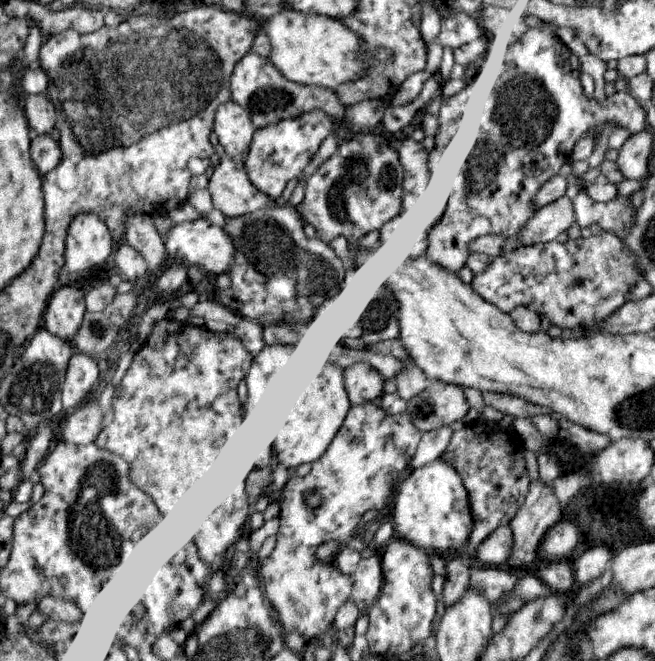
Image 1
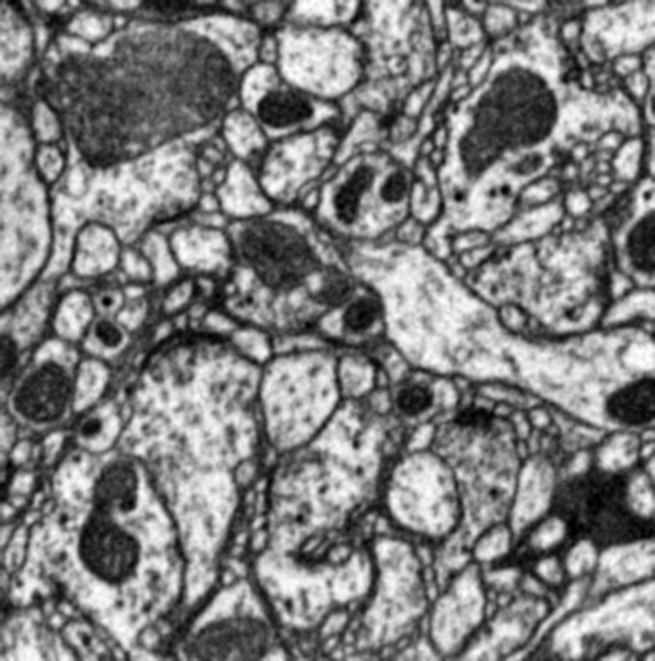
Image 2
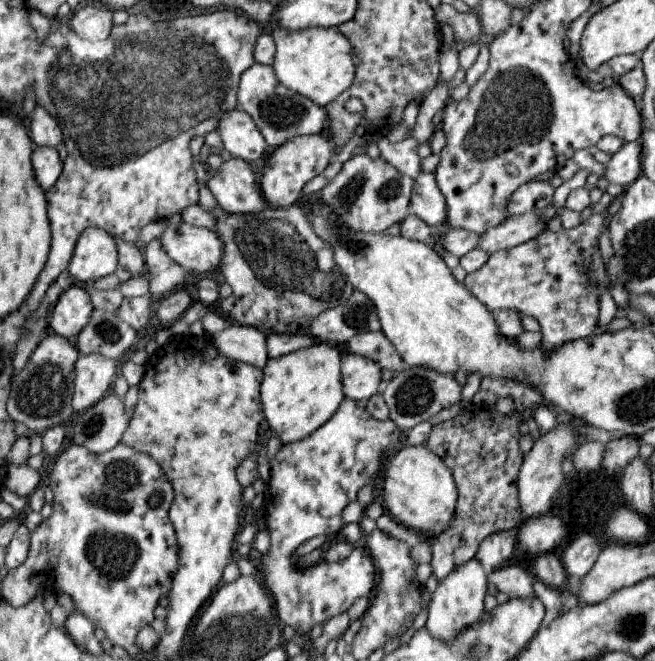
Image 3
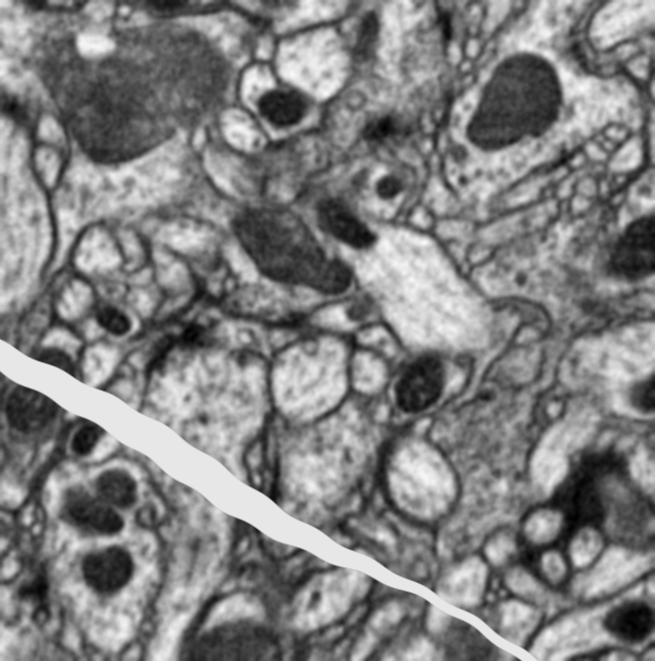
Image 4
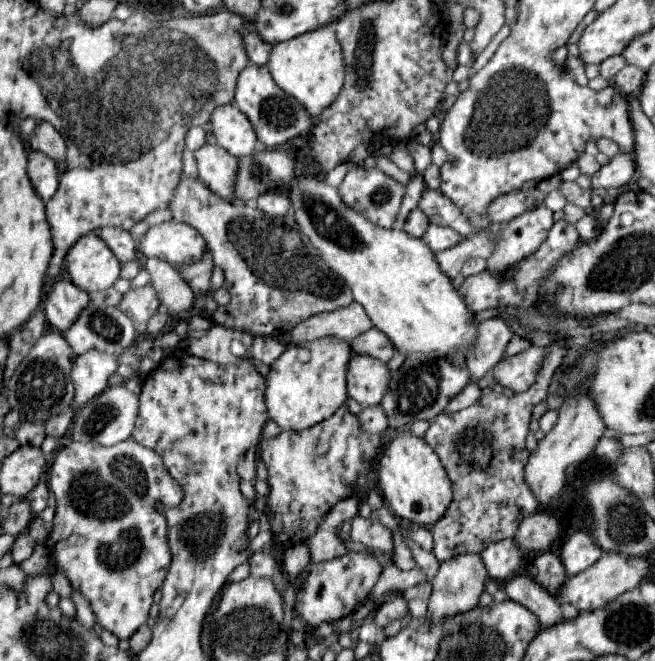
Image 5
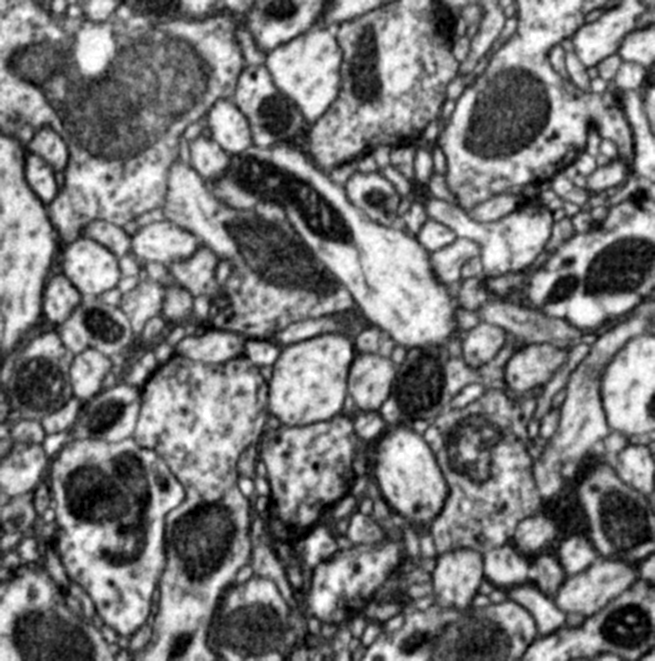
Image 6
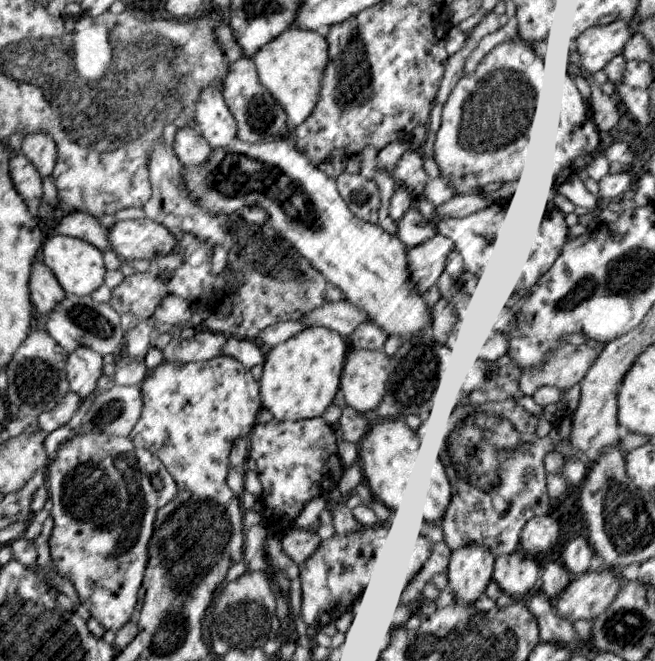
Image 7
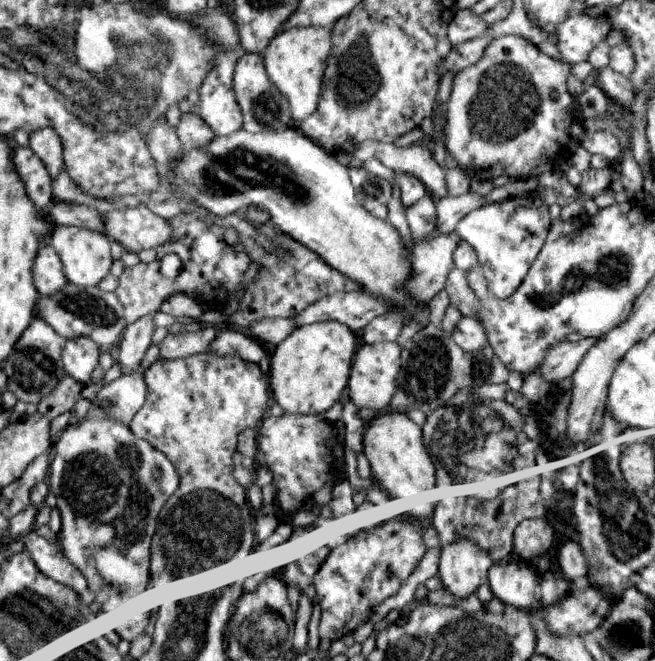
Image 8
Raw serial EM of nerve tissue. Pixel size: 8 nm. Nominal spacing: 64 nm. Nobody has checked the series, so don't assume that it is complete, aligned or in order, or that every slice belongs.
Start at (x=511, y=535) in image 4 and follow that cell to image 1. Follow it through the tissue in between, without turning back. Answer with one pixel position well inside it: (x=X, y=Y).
(x=493, y=552)

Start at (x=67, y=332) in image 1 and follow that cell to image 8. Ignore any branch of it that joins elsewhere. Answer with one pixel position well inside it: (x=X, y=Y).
(x=50, y=277)

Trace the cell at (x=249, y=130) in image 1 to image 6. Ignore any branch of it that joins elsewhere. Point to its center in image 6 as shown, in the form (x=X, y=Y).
(x=230, y=128)

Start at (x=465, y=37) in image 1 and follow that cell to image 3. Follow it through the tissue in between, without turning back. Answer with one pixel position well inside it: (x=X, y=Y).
(x=467, y=27)

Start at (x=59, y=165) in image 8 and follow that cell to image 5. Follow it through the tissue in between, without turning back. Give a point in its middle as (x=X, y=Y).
(x=47, y=140)

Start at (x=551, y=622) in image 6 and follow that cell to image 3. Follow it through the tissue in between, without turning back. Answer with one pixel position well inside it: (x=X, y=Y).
(x=514, y=581)

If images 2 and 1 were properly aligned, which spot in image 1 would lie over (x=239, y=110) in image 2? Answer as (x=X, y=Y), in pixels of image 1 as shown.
(x=227, y=102)

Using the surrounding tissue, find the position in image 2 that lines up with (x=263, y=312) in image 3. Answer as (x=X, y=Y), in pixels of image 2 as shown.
(x=263, y=312)

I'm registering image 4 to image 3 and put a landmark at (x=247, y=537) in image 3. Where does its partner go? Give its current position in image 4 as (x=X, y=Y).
(x=238, y=551)

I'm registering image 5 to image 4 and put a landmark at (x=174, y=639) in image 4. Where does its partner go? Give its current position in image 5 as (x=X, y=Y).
(x=184, y=623)

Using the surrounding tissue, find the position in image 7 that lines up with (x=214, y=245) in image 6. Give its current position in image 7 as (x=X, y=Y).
(x=203, y=242)

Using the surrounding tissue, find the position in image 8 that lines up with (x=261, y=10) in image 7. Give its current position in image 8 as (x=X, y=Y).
(x=270, y=3)

